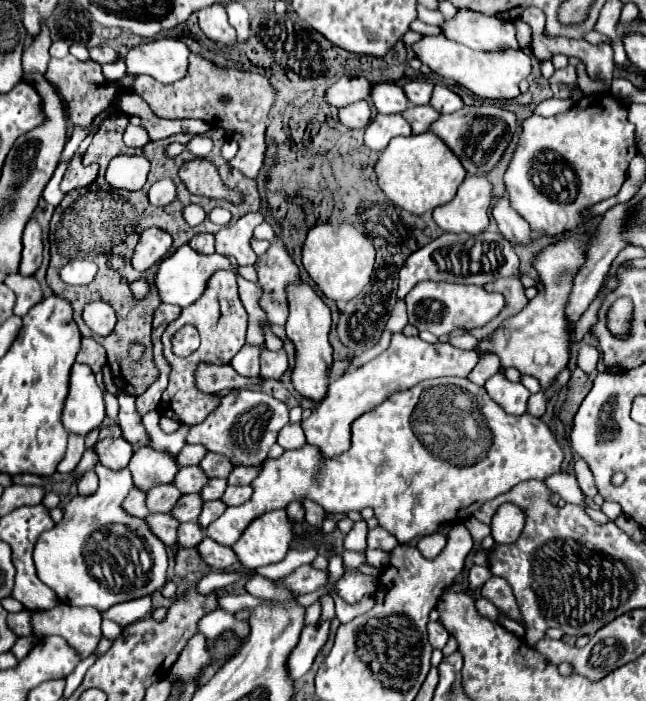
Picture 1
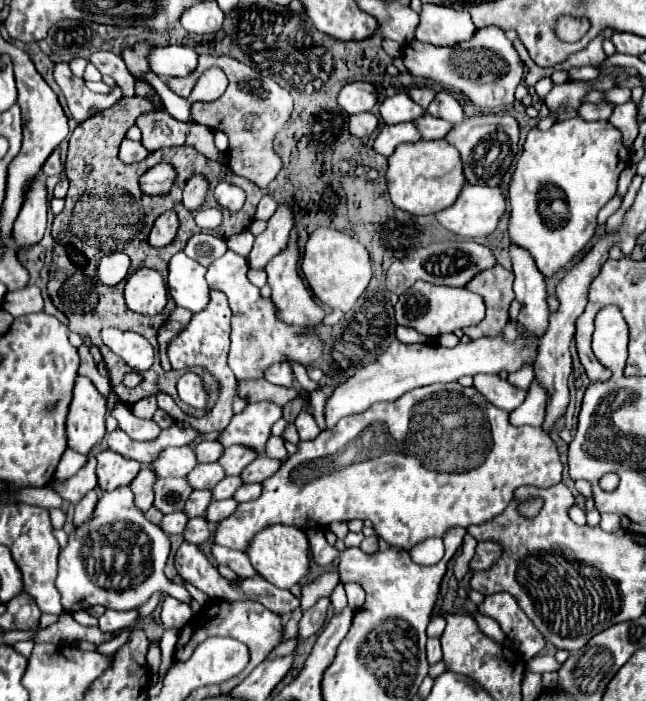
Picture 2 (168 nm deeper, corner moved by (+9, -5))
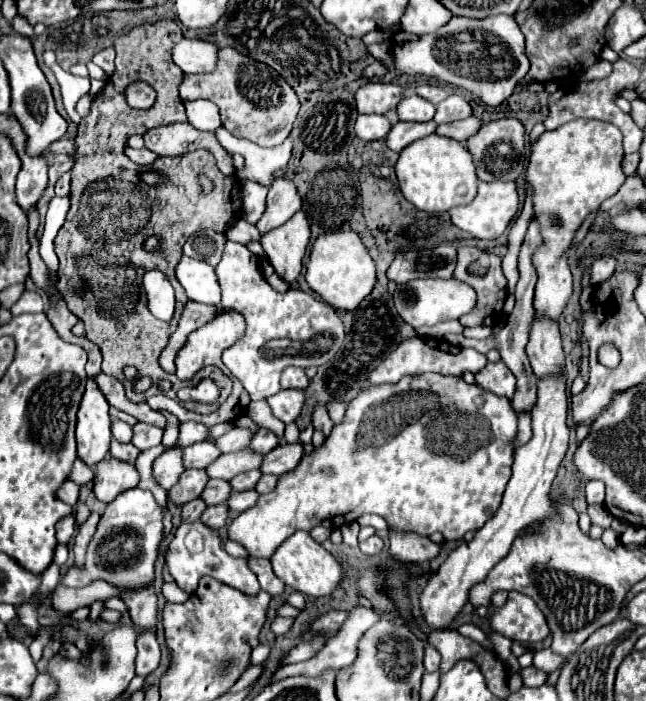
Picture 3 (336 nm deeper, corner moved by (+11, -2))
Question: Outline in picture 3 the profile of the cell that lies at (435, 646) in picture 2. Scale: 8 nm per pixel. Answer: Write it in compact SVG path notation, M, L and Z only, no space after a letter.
M427 646L425 648L425 658L423 658L423 666L425 666L425 670L427 672L437 672L439 670L439 652L435 650L435 648L431 648L431 646Z

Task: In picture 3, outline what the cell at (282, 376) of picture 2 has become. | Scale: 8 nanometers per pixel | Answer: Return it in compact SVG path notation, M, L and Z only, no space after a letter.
M285 368L281 376L281 388L299 388L305 390L309 386L309 378L303 368Z

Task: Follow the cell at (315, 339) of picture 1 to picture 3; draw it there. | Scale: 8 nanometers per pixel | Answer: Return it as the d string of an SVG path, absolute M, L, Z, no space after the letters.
M303 210L295 212L285 224L263 234L261 244L279 276L291 286L297 286L297 276L303 266L303 256L311 240L309 222Z

